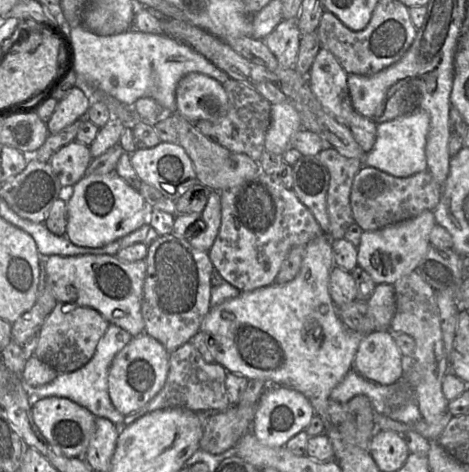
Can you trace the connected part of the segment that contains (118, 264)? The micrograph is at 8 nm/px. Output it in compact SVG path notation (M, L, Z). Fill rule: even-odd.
M83 254L45 257L45 269L52 294L58 304L68 307L90 307L97 310L110 324L115 324L133 337L145 332L141 312L146 262L125 262L117 256Z

